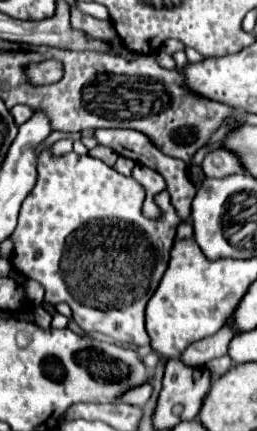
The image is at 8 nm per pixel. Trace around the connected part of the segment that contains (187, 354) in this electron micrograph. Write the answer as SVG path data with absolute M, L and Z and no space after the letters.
M221 328L215 336L207 336L195 344L191 344L191 348L187 348L181 356L183 364L191 364L191 368L205 364L207 360L219 358L227 354L227 344L235 334L229 328Z

